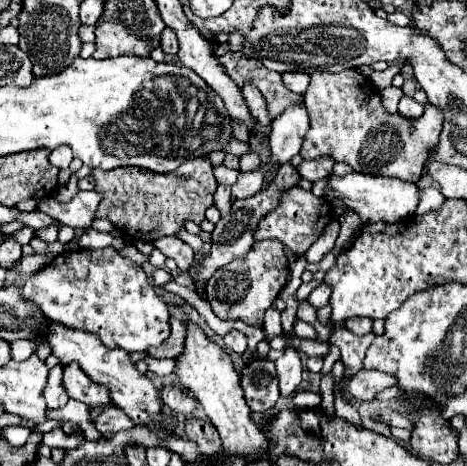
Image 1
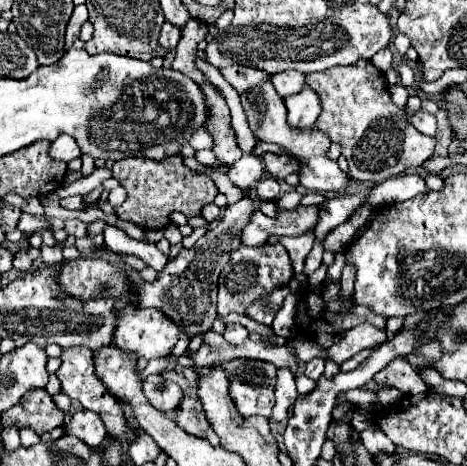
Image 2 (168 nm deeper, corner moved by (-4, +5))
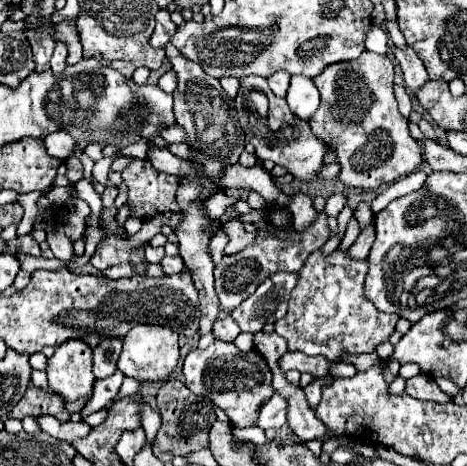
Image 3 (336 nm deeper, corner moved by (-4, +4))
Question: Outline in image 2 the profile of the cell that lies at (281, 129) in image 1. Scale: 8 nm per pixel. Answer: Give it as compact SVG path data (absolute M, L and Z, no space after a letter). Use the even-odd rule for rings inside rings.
M303 86L303 90L299 94L291 94L285 98L285 106L287 106L287 120L291 126L295 128L307 128L311 124L315 124L317 116L321 114L321 102L319 96L315 94L315 90Z

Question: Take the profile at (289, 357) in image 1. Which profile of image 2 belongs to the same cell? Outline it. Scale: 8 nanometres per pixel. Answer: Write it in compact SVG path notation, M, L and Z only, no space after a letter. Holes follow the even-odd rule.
M289 368L277 370L277 384L275 384L275 406L271 412L269 422L283 422L291 410L291 406L295 404L297 398L297 390L295 390L295 376Z

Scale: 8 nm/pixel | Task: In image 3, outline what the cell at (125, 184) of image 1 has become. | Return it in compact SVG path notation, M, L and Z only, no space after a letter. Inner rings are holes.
M131 159L121 171L121 177L129 187L129 199L125 205L131 209L133 217L145 221L167 211L179 211L179 179L157 171L147 159Z

